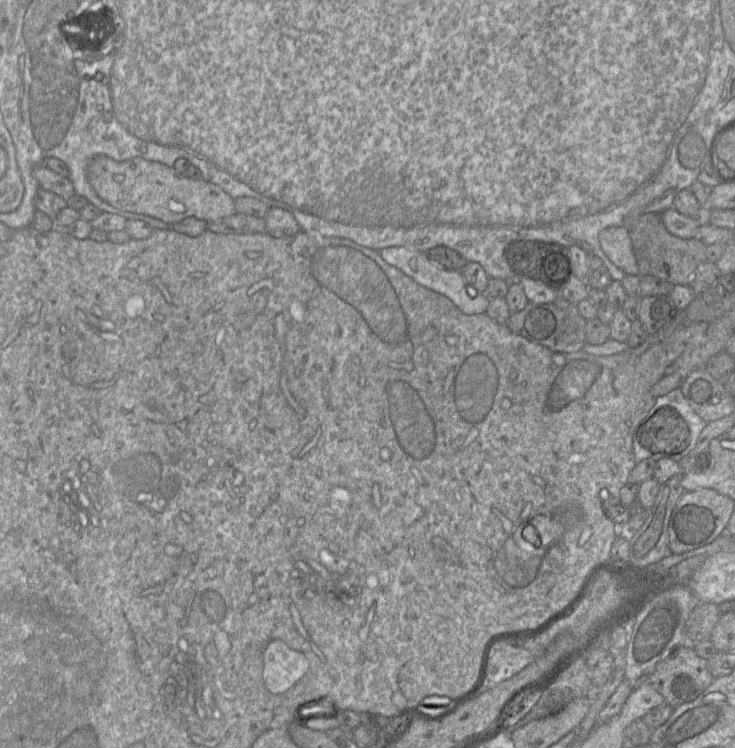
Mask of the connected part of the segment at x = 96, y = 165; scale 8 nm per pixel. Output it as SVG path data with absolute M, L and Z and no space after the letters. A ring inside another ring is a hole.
M104 155L95 156L88 164L87 179L96 194L110 205L149 215L170 225L192 216L213 222L236 213L234 199L220 186L189 178L177 173L174 167L140 157L116 161Z

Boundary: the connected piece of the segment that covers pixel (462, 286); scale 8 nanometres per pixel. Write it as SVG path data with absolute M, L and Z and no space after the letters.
M387 247L379 250L381 257L391 266L399 269L415 282L449 298L457 308L466 315L485 313L489 297L486 293L478 293L467 284L459 271L449 271L430 261L422 252L404 247Z

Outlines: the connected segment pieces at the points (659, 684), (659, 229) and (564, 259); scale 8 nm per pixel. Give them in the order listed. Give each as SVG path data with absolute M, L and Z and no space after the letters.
M682 644L671 648L657 663L649 682L664 697L666 704L676 707L695 700L714 679L708 668L708 660L699 657L691 644Z
M645 213L628 229L639 269L639 276L654 276L673 285L689 285L697 266L707 261L703 242L694 238L679 238L672 235L664 225L661 213Z
M515 241L506 248L506 260L516 275L559 291L572 275L568 249L560 244Z

